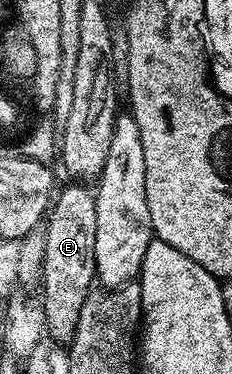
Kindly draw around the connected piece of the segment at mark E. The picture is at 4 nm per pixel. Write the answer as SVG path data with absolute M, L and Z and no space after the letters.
M75 181L63 192L54 196L45 215L45 226L41 231L45 253L43 254L43 299L46 334L55 338L59 345L70 344L77 329L77 317L81 315L81 305L93 290L95 274L95 238L97 237L97 209L95 192L90 186Z

